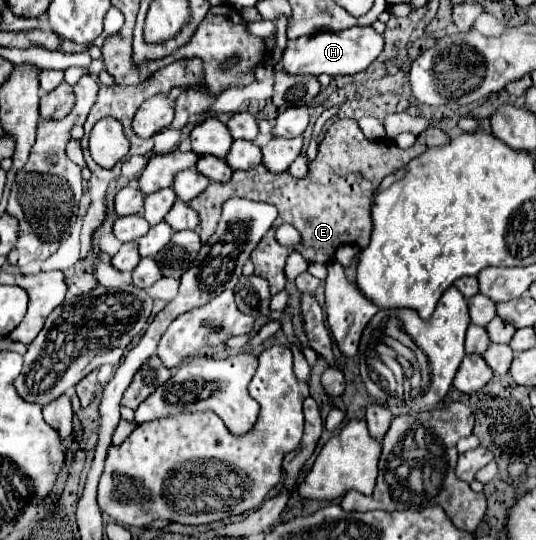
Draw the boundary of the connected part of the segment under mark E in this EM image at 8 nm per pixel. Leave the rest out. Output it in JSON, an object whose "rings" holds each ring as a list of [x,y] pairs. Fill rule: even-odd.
{"rings":[[[344,118],[344,120],[336,120],[324,134],[318,146],[318,156],[310,164],[306,178],[298,180],[288,172],[274,176],[260,164],[246,172],[236,170],[232,174],[232,180],[226,184],[210,184],[206,192],[190,200],[188,206],[198,212],[200,216],[198,234],[202,242],[206,242],[216,230],[222,204],[228,198],[238,196],[238,198],[274,204],[278,208],[278,218],[274,226],[268,230],[268,234],[260,240],[258,248],[252,252],[252,264],[254,264],[254,274],[266,278],[270,284],[270,292],[278,294],[284,288],[284,262],[288,254],[292,254],[294,250],[298,250],[304,258],[312,262],[328,264],[334,258],[334,252],[344,244],[356,244],[360,250],[366,248],[370,240],[370,232],[372,232],[372,216],[370,216],[372,196],[378,190],[380,182],[388,174],[404,168],[410,160],[414,160],[428,148],[446,146],[448,142],[450,138],[442,130],[426,128],[422,134],[418,134],[414,146],[410,146],[408,150],[402,150],[390,140],[384,140],[384,142],[366,140],[356,120]],[[282,224],[294,226],[300,232],[304,246],[302,244],[282,246],[276,240],[276,228]]]}

